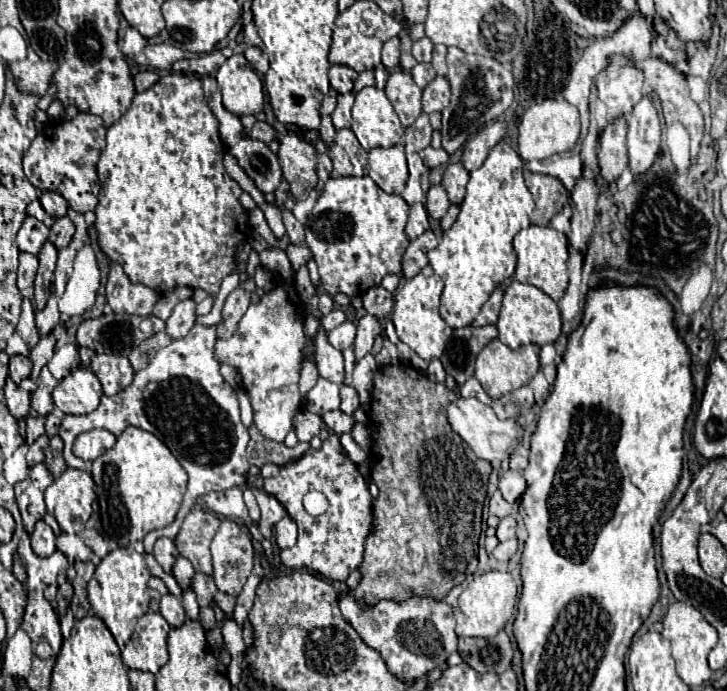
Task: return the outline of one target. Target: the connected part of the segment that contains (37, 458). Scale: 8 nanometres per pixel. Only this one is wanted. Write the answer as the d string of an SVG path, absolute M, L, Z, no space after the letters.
M46 435L38 437L30 447L28 447L28 453L26 453L26 459L28 459L28 465L36 465L36 463L42 463L44 461L44 449L48 447L50 439Z

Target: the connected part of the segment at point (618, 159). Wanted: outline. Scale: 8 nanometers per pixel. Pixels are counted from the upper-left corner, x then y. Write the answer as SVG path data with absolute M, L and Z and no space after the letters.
M620 117L614 123L608 123L600 135L600 151L598 151L600 175L606 183L614 183L620 179L622 171L628 165L626 157L626 121Z

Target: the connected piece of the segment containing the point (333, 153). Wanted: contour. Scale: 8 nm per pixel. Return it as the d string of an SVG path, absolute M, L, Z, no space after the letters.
M340 129L336 133L334 143L328 149L328 155L334 163L332 177L362 177L367 174L368 154L364 149L360 149L350 129Z

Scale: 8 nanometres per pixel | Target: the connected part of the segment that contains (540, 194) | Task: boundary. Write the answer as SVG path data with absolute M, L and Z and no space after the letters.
M526 169L524 179L536 201L536 211L538 211L538 215L532 215L530 221L534 225L548 225L550 219L556 213L560 213L560 209L570 201L568 191L558 179L550 175L536 175Z

